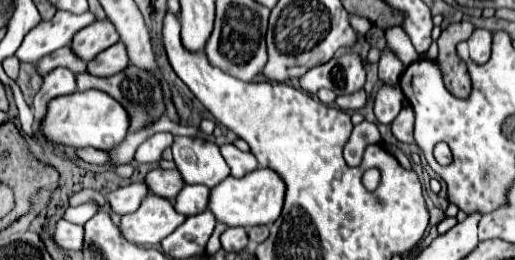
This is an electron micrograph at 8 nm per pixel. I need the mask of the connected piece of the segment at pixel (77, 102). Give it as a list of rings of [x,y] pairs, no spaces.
[[[100,90],[74,92],[68,96],[58,96],[50,100],[46,116],[38,124],[38,132],[44,136],[44,140],[52,144],[64,144],[70,148],[112,150],[124,140],[128,132],[128,114],[106,92],[100,92]]]

